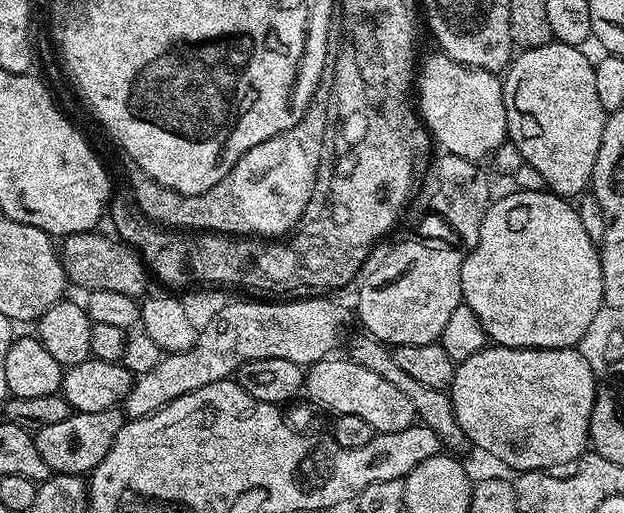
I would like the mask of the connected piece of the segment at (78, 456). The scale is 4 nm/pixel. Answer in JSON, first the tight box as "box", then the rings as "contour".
{"box":[33,407,124,476],"contour":[[[121,407],[95,412],[74,412],[68,418],[64,418],[64,422],[37,429],[33,438],[36,450],[40,450],[40,458],[48,462],[51,473],[82,476],[93,472],[104,458],[104,454],[112,450],[112,442],[116,442],[116,434],[120,434],[123,423],[124,413]]]}

